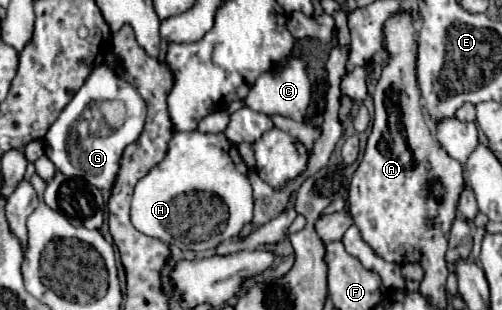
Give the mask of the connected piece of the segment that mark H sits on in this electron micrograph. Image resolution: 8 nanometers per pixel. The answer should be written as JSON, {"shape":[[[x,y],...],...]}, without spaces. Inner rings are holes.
{"shape":[[[174,132],[166,158],[156,164],[134,188],[132,196],[132,224],[146,236],[158,238],[166,244],[174,244],[180,250],[214,250],[224,240],[240,234],[240,230],[252,220],[252,186],[248,182],[248,168],[238,156],[236,146],[224,134]]]}

